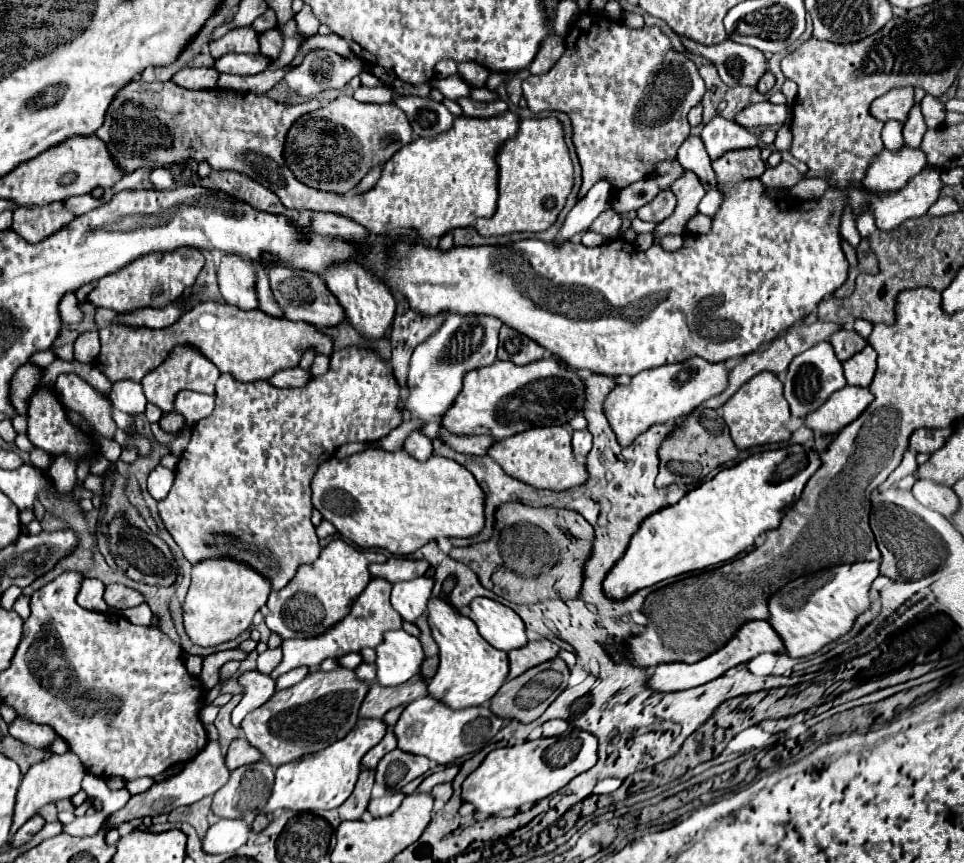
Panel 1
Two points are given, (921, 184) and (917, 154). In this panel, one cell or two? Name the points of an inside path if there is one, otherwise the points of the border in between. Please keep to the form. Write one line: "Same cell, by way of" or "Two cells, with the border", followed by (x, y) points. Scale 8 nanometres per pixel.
Two cells, with the border (860, 185), (871, 194), (895, 194), (898, 191), (905, 190), (909, 186), (909, 182), (916, 175), (921, 174), (922, 169), (928, 165)

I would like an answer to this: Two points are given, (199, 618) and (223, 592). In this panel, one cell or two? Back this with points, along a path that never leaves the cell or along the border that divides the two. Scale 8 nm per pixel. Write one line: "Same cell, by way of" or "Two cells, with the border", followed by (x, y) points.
Same cell, by way of (209, 604)

